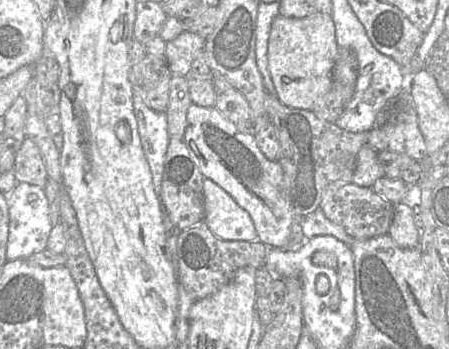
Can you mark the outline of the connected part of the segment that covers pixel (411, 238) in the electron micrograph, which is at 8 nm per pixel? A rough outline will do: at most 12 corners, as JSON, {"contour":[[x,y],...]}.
{"contour":[[395,204],[388,234],[402,248],[417,248],[421,233],[413,206]]}

